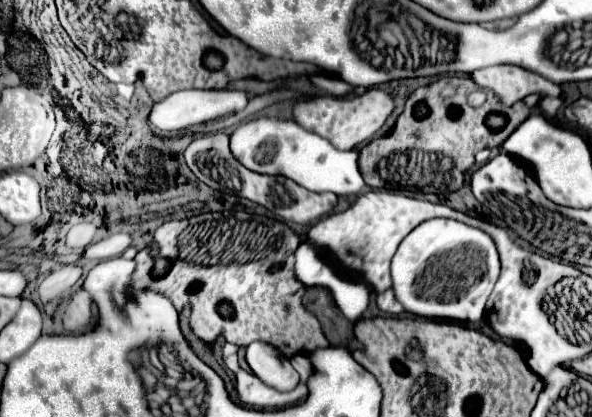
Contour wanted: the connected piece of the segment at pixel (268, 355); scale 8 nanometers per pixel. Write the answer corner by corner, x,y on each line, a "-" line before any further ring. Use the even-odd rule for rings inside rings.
249,343
245,359
247,365
251,365
251,371
273,389
289,391
299,383
299,373
269,343

